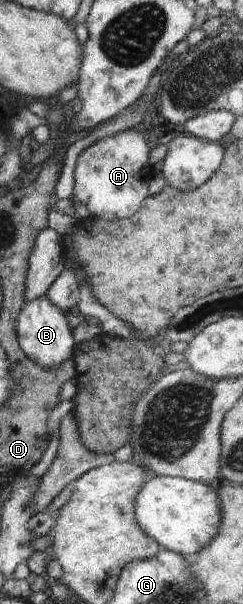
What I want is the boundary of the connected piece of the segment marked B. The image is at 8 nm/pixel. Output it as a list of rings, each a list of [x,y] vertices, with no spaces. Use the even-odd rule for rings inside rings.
[[[40,298],[25,302],[18,313],[16,332],[19,345],[24,354],[43,369],[51,369],[74,357],[77,343],[70,328],[71,318],[63,313],[49,298]]]

